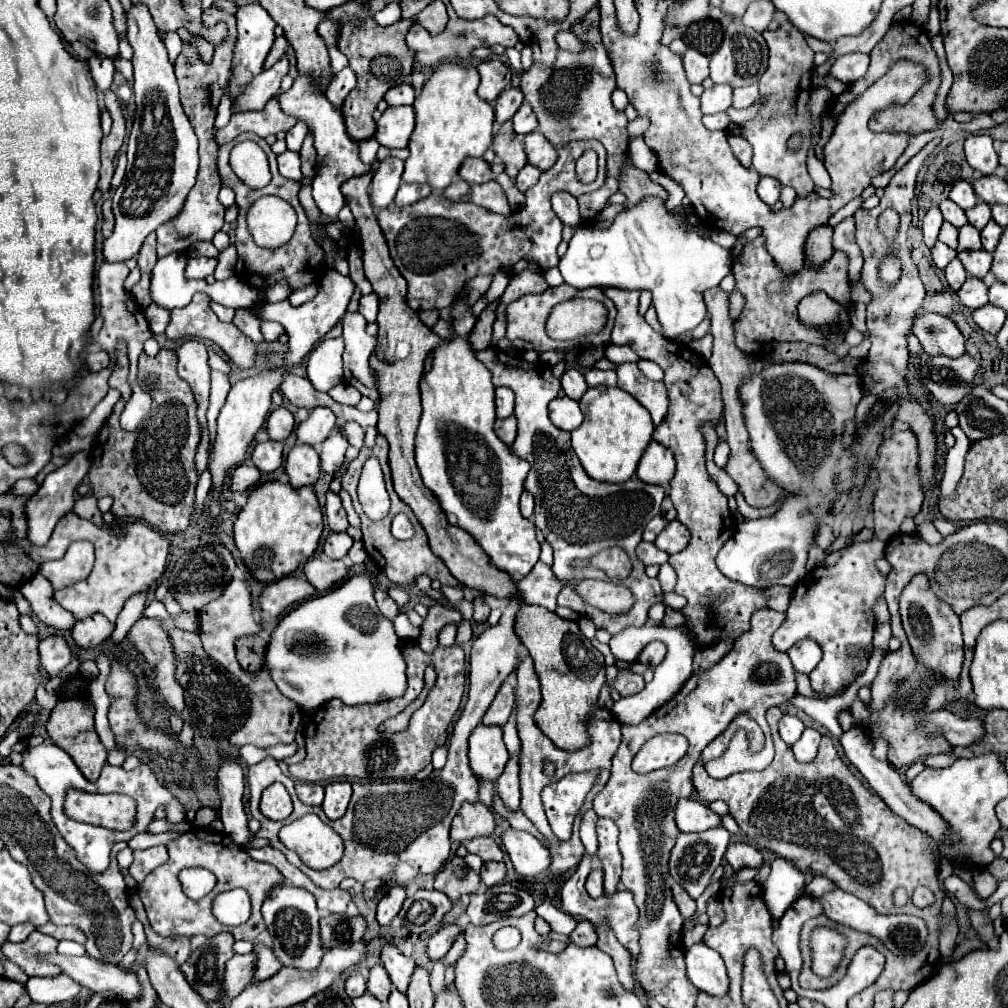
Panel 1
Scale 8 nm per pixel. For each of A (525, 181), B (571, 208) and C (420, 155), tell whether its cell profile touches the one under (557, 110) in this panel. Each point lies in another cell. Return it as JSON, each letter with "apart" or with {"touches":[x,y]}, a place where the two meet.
{"A":"apart","B":{"touches":[579,211]},"C":"apart"}

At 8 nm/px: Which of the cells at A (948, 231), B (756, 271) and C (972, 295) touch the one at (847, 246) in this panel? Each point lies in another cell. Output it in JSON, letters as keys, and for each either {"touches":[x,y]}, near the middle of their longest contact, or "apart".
{"A":"apart","B":{"touches":[847,262]},"C":"apart"}

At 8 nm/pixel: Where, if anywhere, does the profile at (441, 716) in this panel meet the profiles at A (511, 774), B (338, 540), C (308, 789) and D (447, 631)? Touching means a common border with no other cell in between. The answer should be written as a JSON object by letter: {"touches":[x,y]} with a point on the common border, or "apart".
{"A":"apart","B":"apart","C":{"touches":[308,781]},"D":{"touches":[447,645]}}

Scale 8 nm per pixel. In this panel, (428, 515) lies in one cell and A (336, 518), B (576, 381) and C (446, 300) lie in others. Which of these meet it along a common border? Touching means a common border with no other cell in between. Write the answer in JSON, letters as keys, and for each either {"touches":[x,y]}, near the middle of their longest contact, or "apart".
{"A":"apart","B":"apart","C":{"touches":[394,264]}}

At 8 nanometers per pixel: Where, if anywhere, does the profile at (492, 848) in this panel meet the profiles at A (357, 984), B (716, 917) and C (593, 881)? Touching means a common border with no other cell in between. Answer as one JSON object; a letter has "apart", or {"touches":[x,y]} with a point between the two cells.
{"A":"apart","B":"apart","C":"apart"}

